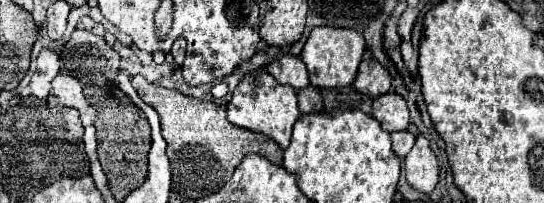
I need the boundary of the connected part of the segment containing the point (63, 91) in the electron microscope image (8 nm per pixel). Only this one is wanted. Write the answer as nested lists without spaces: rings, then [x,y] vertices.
[[[58,73],[52,81],[52,93],[60,99],[62,105],[74,107],[80,111],[80,119],[84,125],[92,125],[96,121],[96,109],[86,101],[82,93],[82,83],[66,73]]]

